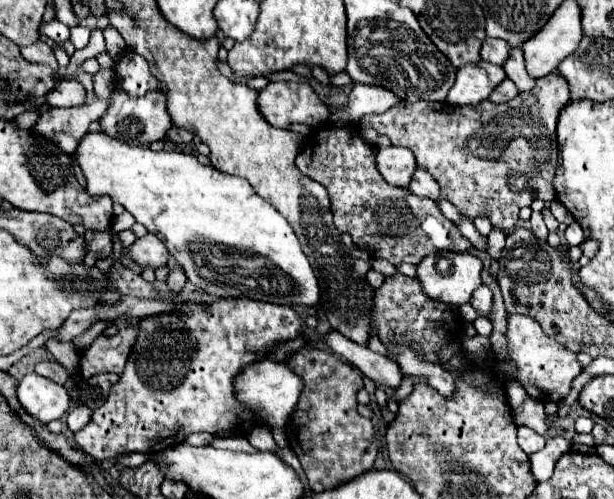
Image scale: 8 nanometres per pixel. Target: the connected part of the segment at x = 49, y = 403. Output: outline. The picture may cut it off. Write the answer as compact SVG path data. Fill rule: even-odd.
M27 373L17 385L17 399L23 409L39 419L41 423L49 423L53 419L61 419L67 411L67 391L63 385L45 379L37 373Z

